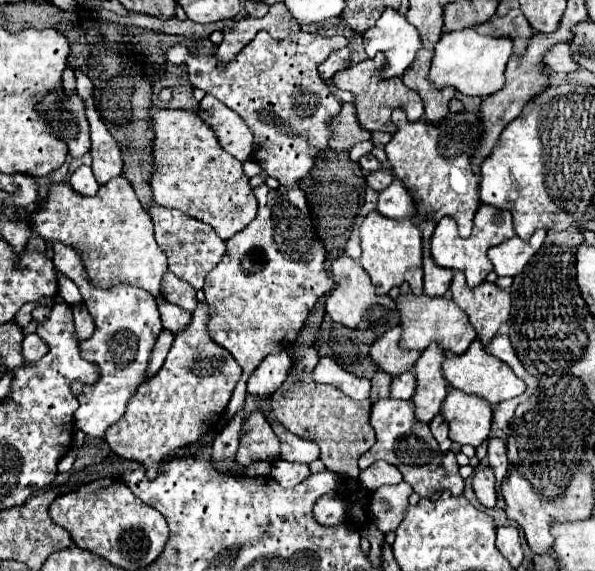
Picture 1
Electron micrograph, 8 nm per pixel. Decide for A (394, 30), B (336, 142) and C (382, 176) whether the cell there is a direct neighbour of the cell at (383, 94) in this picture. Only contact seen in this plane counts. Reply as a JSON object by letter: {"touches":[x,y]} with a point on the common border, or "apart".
{"A":{"touches":[384,65]},"B":{"touches":[358,121]},"C":"apart"}

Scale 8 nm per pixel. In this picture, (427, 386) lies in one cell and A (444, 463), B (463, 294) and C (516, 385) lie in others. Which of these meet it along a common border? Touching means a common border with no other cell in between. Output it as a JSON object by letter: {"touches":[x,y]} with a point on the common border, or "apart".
{"A":{"touches":[415,413]},"B":"apart","C":{"touches":[442,371]}}

